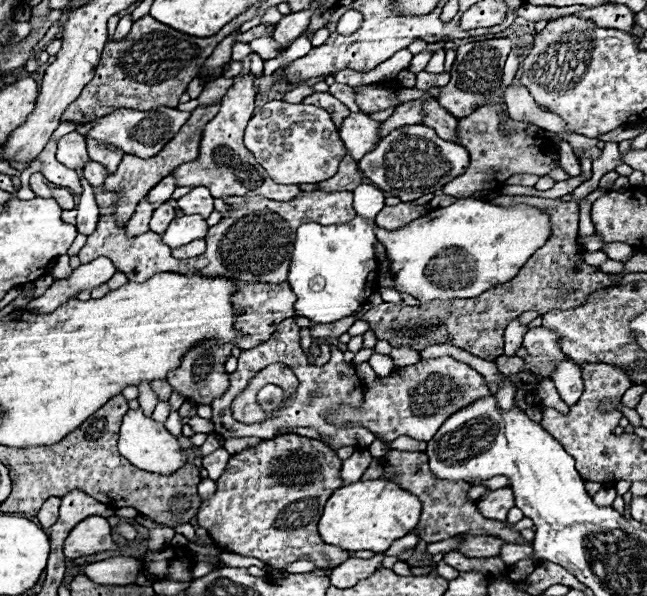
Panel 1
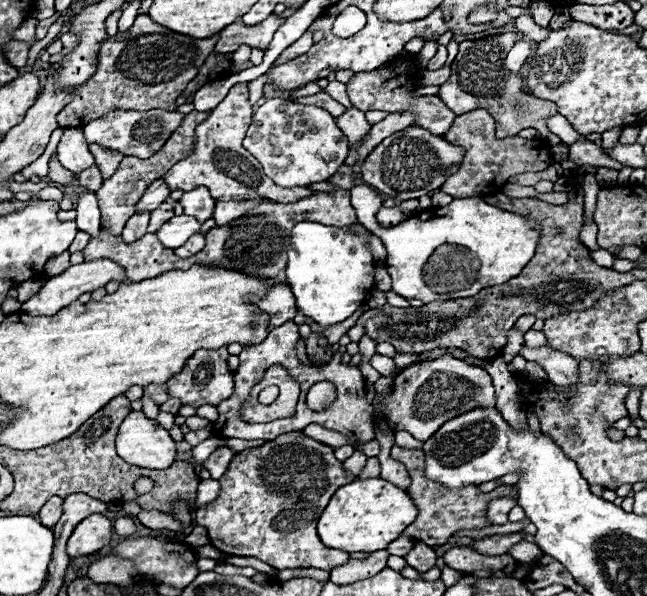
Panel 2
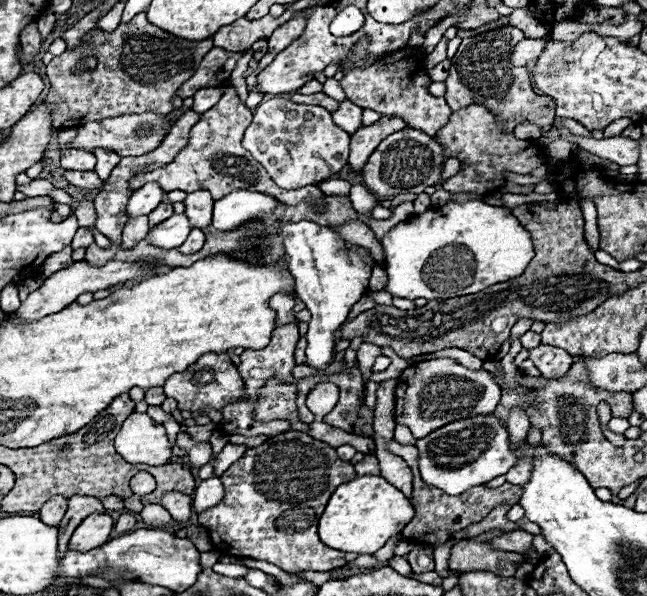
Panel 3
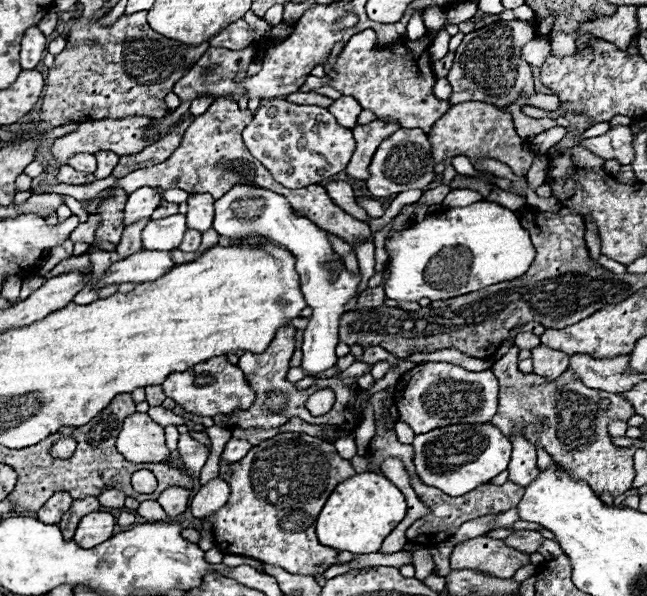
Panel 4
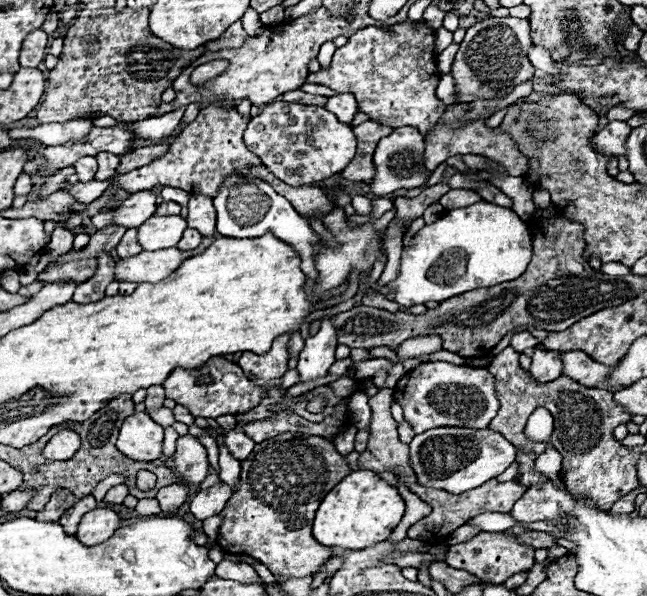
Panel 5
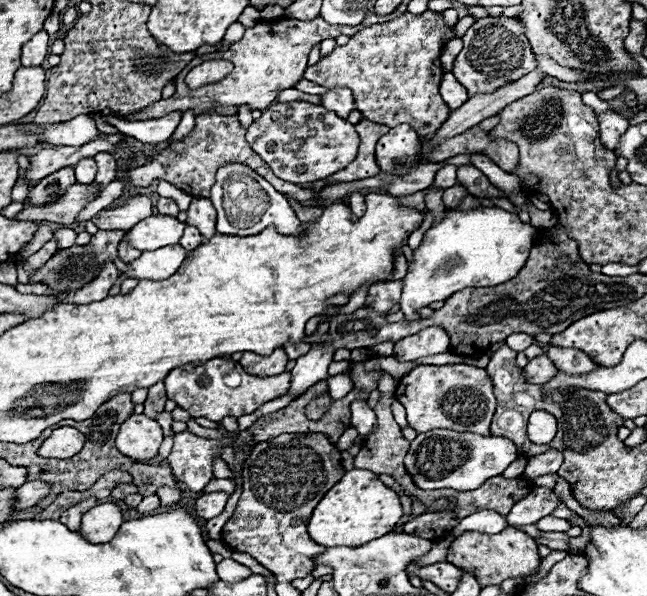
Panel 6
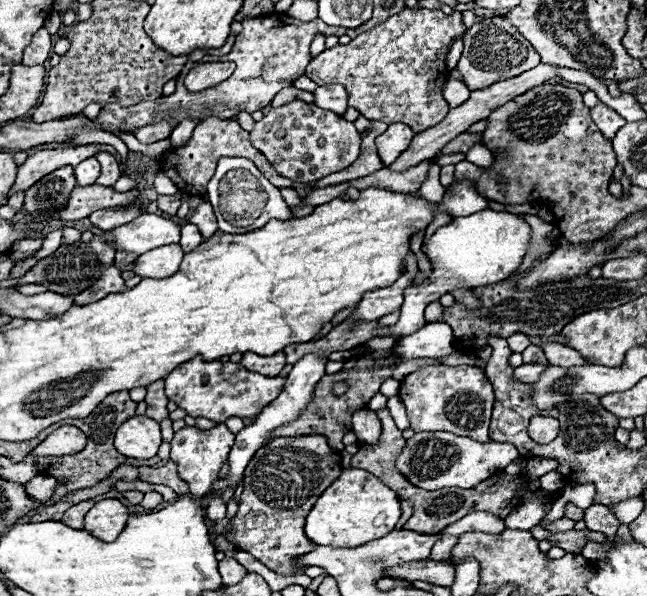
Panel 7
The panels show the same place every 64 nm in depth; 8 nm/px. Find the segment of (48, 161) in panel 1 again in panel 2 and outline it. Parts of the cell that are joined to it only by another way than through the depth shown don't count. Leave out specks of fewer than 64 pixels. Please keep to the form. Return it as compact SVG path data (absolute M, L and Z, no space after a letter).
M52 154L50 156L50 162L48 162L48 178L56 184L62 184L62 186L68 186L68 184L74 184L76 182L76 174L74 172L68 172L66 168L60 168L60 162L56 160L56 156Z

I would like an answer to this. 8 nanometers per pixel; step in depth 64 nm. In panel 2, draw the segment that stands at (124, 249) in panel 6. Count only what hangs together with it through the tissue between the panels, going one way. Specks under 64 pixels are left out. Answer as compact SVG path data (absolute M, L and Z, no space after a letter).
M136 212L124 226L122 230L122 238L124 242L134 242L138 240L140 236L146 234L146 228L148 228L148 220L150 220L150 212Z

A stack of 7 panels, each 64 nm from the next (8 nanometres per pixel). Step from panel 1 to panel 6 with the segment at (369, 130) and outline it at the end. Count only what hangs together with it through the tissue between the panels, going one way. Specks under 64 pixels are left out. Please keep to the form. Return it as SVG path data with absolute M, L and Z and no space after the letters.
M334 88L328 90L326 94L322 94L322 106L336 112L340 118L348 118L350 112L354 110L354 100L352 100L352 92L348 88Z

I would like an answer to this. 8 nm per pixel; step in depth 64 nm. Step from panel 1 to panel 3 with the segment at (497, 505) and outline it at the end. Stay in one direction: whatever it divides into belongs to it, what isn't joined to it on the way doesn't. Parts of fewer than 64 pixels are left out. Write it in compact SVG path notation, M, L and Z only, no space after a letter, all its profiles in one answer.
M506 504L496 506L482 522L476 524L476 528L466 528L466 536L468 536L468 538L474 538L474 536L478 536L478 534L492 529L502 529L505 530L505 532L517 530L517 524L510 522L508 518L506 518L506 512L508 512L508 510L510 510L510 506L506 506Z

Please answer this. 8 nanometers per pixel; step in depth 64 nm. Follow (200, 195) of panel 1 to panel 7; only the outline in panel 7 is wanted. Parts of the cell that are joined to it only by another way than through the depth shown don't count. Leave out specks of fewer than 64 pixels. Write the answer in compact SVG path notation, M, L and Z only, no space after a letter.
M202 202L198 204L190 218L188 218L190 224L196 224L200 228L200 234L204 238L212 238L216 232L218 232L218 224L216 224L216 216L214 216L214 210L212 210L212 204L208 202Z

